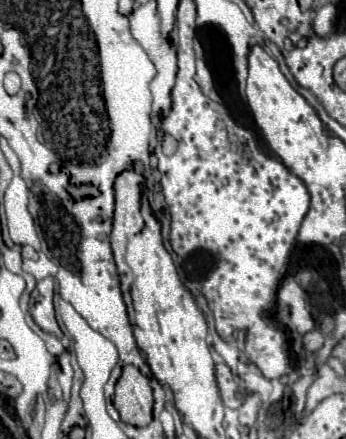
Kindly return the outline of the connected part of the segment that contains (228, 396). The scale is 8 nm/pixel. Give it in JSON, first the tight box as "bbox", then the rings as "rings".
{"bbox":[216,364,242,408],"rings":[[[218,364],[216,366],[216,382],[218,382],[224,406],[228,406],[228,408],[240,408],[242,402],[234,398],[234,392],[238,390],[238,384],[234,382],[232,370],[226,364]]]}

